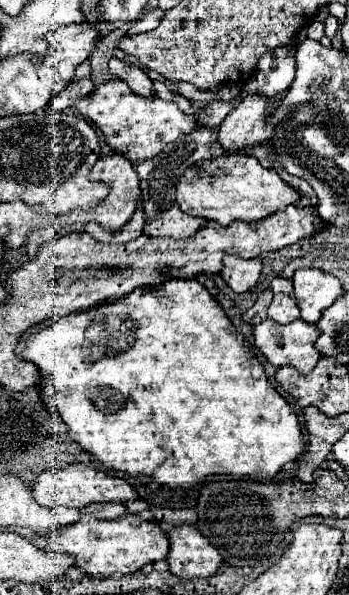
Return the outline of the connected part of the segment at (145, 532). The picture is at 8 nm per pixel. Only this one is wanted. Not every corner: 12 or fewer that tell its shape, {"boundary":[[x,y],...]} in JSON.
{"boundary":[[80,517],[46,535],[92,577],[166,559],[153,520]]}

